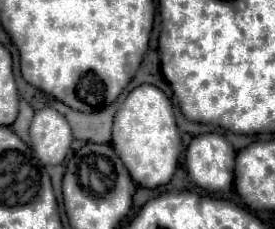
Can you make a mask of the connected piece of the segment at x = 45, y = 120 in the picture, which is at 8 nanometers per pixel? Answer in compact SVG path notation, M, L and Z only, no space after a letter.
M43 107L35 111L29 127L31 149L43 165L59 165L73 141L71 127L63 115L53 107Z

